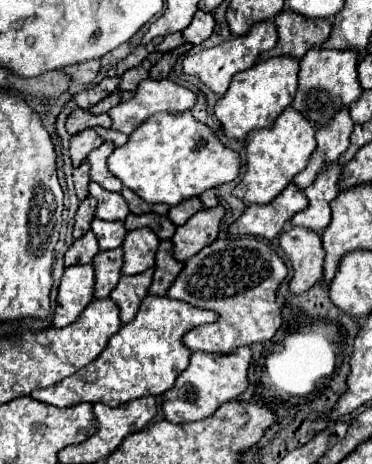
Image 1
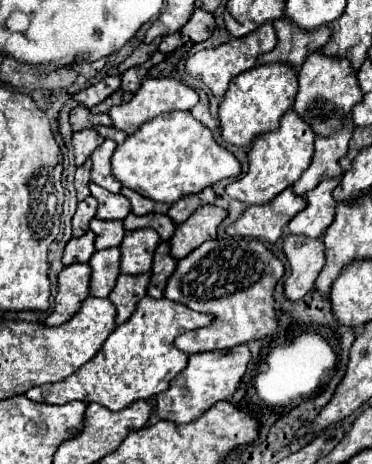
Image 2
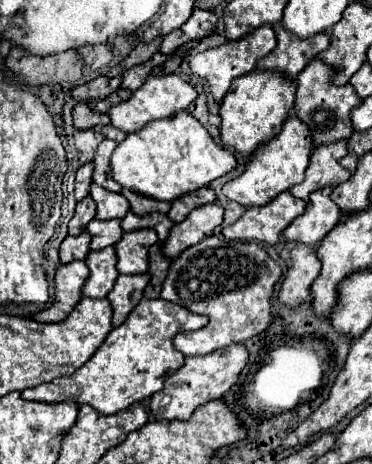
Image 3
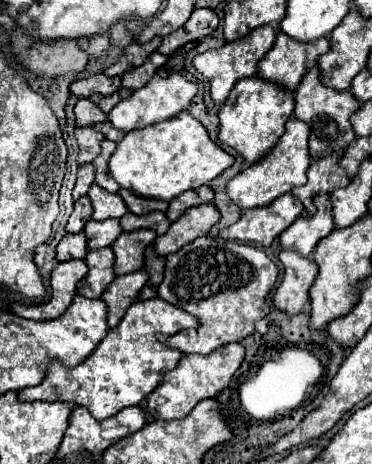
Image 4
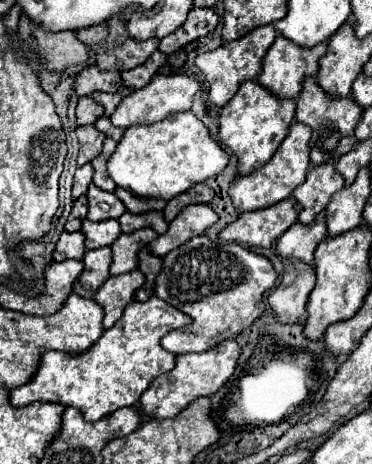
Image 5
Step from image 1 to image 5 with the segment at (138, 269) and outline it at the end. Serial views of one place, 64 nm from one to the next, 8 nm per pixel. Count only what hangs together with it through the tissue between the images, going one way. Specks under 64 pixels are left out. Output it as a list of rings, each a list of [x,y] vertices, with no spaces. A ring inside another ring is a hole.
[[[142,228],[136,230],[132,234],[120,234],[116,238],[116,242],[112,244],[112,266],[110,266],[110,274],[118,276],[124,272],[130,272],[138,266],[138,252],[140,248],[144,248],[146,244],[150,244],[158,234],[152,228]]]

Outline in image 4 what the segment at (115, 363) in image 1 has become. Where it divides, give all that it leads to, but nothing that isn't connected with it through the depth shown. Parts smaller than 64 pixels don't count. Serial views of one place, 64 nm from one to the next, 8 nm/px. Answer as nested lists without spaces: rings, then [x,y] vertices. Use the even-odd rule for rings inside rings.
[[[162,298],[152,300],[138,300],[128,308],[120,324],[104,336],[104,340],[98,344],[98,348],[78,366],[74,368],[62,368],[60,364],[52,364],[48,376],[42,384],[36,388],[24,388],[18,392],[18,398],[22,402],[34,402],[34,400],[66,400],[74,402],[78,406],[86,406],[90,414],[96,420],[104,420],[120,412],[122,408],[136,406],[142,402],[150,392],[154,392],[156,384],[164,378],[166,372],[176,368],[176,364],[182,358],[180,350],[168,348],[158,340],[158,334],[172,336],[186,328],[196,328],[198,320],[176,308],[170,302],[164,302]]]

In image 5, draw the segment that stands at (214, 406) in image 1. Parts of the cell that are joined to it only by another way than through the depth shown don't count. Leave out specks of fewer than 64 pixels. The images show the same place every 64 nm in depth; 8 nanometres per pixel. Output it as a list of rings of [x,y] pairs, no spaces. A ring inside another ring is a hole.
[[[224,340],[216,348],[200,352],[200,354],[180,354],[176,358],[174,369],[158,376],[152,382],[152,386],[142,394],[140,402],[142,402],[144,414],[158,420],[174,418],[186,408],[186,404],[192,404],[192,400],[200,396],[212,396],[228,382],[228,378],[232,376],[236,368],[238,358],[240,358],[240,346],[236,340]],[[164,386],[166,386],[166,394],[160,394]]]

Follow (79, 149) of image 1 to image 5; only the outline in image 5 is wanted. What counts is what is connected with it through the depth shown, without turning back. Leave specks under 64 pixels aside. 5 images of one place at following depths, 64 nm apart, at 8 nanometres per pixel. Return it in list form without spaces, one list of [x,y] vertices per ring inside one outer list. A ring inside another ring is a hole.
[[[80,126],[76,128],[76,136],[80,142],[80,154],[78,154],[78,166],[84,166],[92,158],[96,158],[102,152],[104,134],[98,132],[94,126]]]

